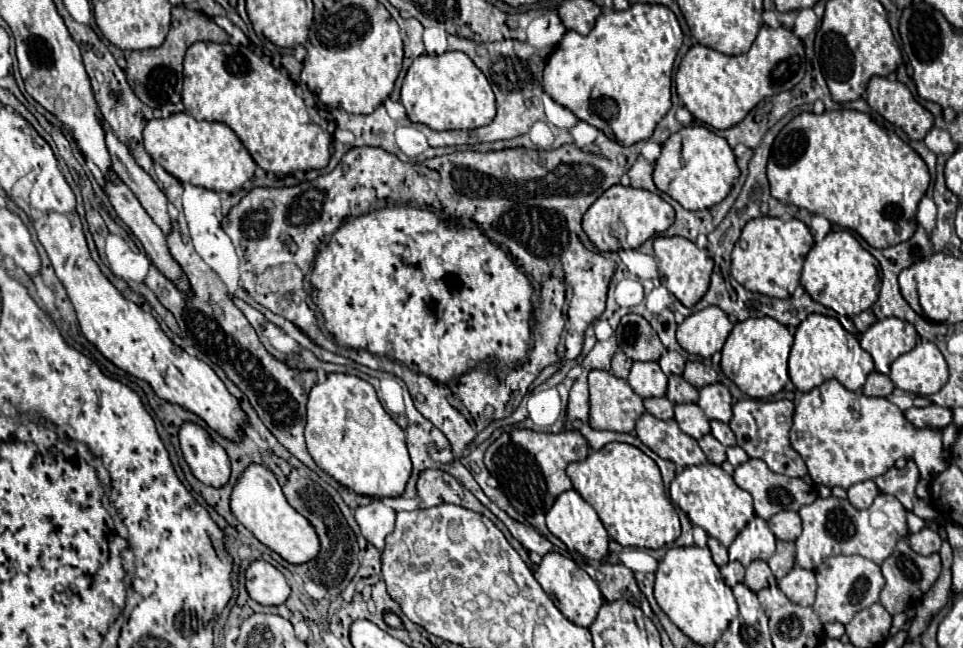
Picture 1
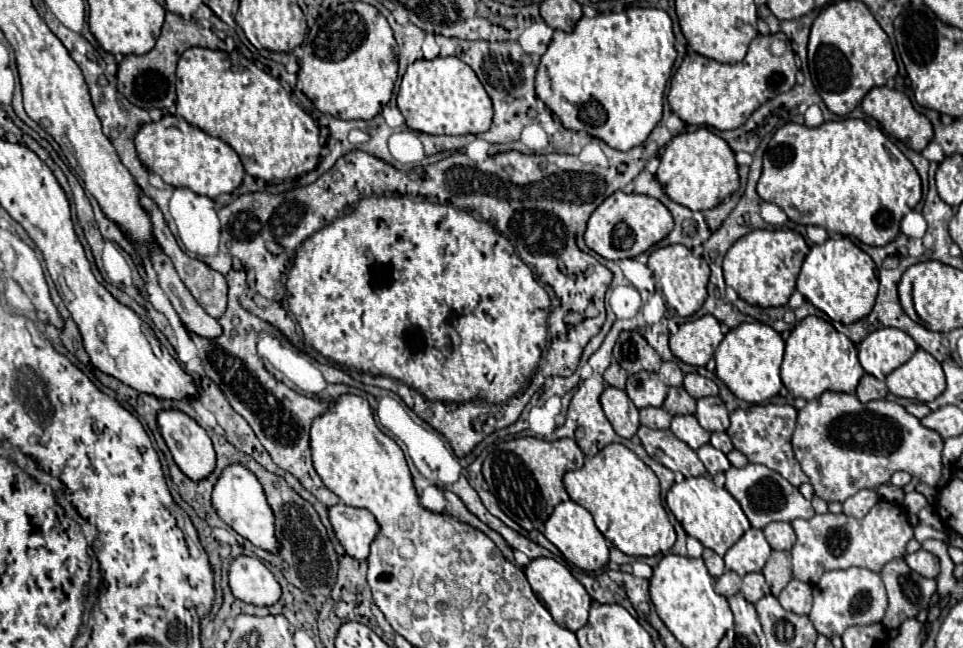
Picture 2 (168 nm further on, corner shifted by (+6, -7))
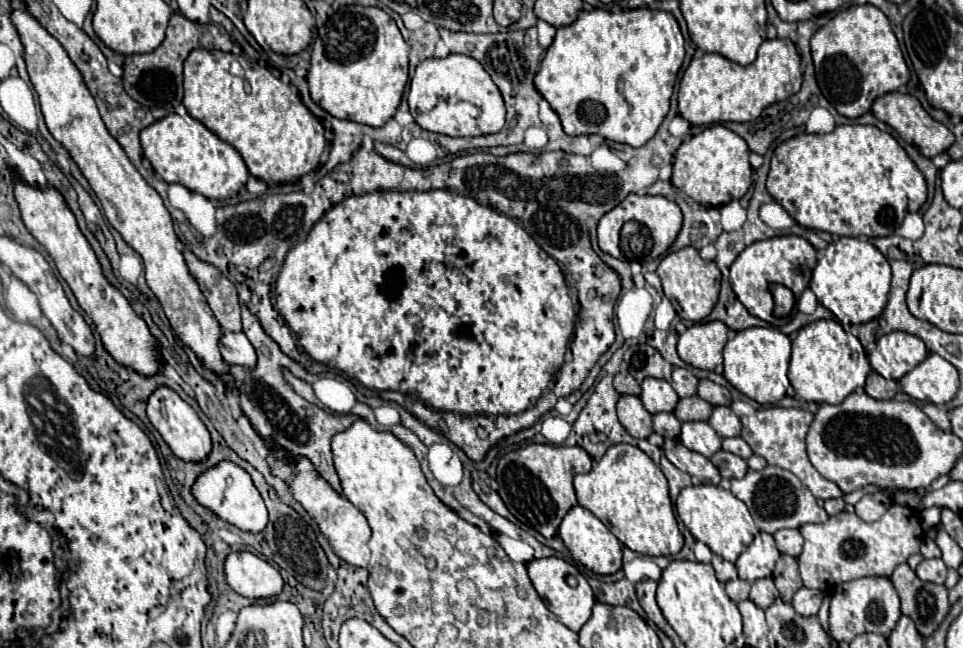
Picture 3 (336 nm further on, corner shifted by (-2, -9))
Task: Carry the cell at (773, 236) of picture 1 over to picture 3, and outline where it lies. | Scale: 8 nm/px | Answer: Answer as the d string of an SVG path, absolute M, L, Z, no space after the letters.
M775 236L769 240L759 240L747 246L731 264L731 288L753 316L773 326L781 326L785 320L773 316L773 294L769 290L771 284L783 284L793 292L795 298L799 298L801 292L809 286L815 262L817 250L801 236Z

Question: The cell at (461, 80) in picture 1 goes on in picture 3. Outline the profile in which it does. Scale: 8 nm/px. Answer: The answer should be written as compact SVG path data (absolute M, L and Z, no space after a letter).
M465 54L447 58L429 58L415 70L409 88L409 110L415 122L429 132L451 137L475 137L495 134L505 124L505 106L499 88L483 66Z

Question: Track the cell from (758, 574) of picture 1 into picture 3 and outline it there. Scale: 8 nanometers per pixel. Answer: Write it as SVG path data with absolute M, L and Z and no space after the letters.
M759 578L751 584L751 594L749 600L755 602L759 608L767 608L773 604L773 600L777 598L777 588L773 584L773 578Z

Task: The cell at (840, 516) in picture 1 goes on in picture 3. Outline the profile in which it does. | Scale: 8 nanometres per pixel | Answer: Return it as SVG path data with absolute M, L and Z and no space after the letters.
M891 504L877 522L863 522L857 514L841 512L823 524L805 524L799 530L805 538L803 552L797 558L801 580L807 588L821 592L861 576L891 576L895 566L919 552L923 540L919 512L901 504Z

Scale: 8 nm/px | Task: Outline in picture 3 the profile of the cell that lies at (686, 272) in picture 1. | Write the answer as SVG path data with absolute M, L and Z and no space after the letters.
M681 248L677 252L669 252L657 268L657 274L663 284L665 296L683 312L685 320L699 322L709 316L713 306L717 304L717 294L719 294L719 282L721 282L721 272L715 266L715 262L705 262L695 248Z

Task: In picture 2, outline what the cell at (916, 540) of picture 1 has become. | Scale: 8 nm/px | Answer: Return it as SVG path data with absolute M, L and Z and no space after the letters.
M919 550L915 554L905 556L905 562L909 564L911 570L919 572L925 578L937 578L939 576L939 560L925 550Z

